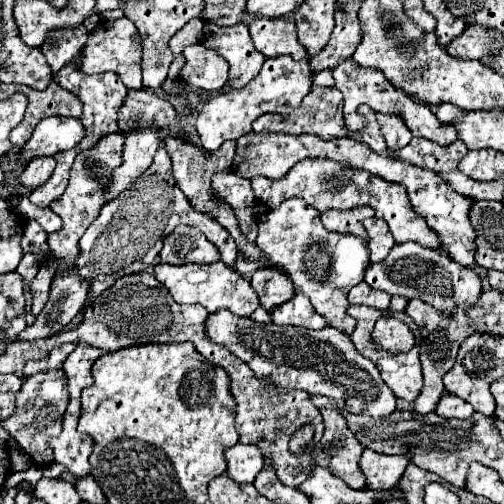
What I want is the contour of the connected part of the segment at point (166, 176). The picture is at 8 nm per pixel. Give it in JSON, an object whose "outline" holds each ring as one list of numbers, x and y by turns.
{"outline":[[159,148,151,168,143,176,139,176,127,190,123,190,119,198,109,200,101,208,99,218,87,228,79,242,81,256,77,258,75,266,81,278,91,284,87,304,91,304,103,290,113,286,117,278,149,268,163,246,161,240,173,228,183,224,201,230,207,240,211,240,219,248,221,260,227,262,227,266,233,266,237,256,235,242,231,242,231,236,227,234,227,230,223,230,223,226,219,226,219,222,199,214,197,210,193,210,191,202,183,198,183,192,179,190,179,186,175,186,175,178,171,176,171,158,167,158,167,152]]}

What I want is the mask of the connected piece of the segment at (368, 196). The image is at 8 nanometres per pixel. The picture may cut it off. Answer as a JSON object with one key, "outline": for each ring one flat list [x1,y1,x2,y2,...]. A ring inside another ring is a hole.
{"outline":[[307,158,301,160,299,164,295,164,291,168,291,172,281,178,281,180,269,180,269,178,251,178,251,188,253,194,259,202,267,204,269,208,277,208,283,200,299,196,303,198,309,206,313,206,319,212,325,212,329,208,335,210,351,210,357,206,371,206,377,214,377,218,385,220,389,224,389,230,395,238,397,244,403,242,417,242,421,246,427,246,431,250,443,250,443,244,439,242,439,234,435,234,435,230,431,230,425,222,425,218,421,218,419,214,413,212,407,192,403,186,399,184,391,184,385,182,373,174,367,172,359,172,355,168,343,166,343,164,335,164,333,160,323,160,323,158],[337,168,343,168,337,172]]}

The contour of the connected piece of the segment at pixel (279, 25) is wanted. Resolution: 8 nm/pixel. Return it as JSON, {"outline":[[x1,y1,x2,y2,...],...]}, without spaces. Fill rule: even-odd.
{"outline":[[255,18,249,22,255,48,267,58,289,54,293,60,307,58,307,50,295,38,295,24,285,18]]}

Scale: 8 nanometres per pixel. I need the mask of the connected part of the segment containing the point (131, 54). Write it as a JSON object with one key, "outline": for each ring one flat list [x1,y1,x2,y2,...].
{"outline":[[127,18,119,20,101,20,95,30,89,32,89,40,81,52,77,68,85,74,101,74,101,72,115,72,119,74,121,82,129,90,139,90,141,84,141,38,133,22]]}

